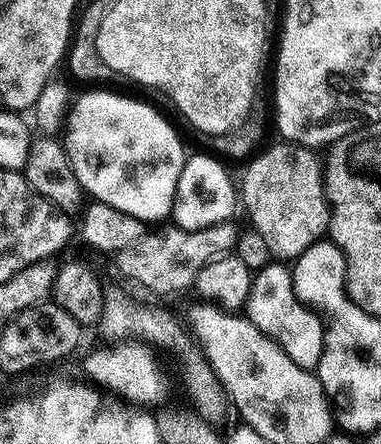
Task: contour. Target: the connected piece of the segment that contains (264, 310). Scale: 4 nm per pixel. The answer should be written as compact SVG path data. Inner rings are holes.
M270 261L267 267L257 268L250 285L250 295L246 298L244 315L250 319L252 325L272 341L282 347L284 353L288 355L298 366L304 370L314 371L320 361L320 353L324 345L324 323L317 311L309 308L306 304L300 302L294 292L294 277L289 266L283 265L278 261Z

